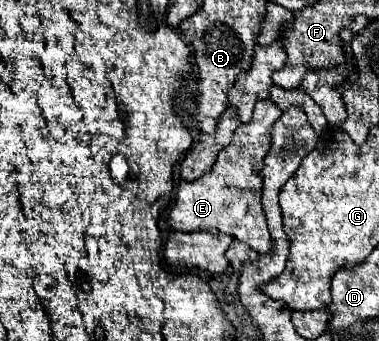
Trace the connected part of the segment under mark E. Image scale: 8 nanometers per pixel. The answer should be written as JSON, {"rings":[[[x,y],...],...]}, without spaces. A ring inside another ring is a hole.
{"rings":[[[271,99],[257,101],[251,121],[235,129],[231,145],[219,153],[211,171],[191,183],[179,181],[173,205],[169,209],[169,227],[173,231],[217,229],[237,241],[247,243],[257,253],[267,253],[271,249],[271,235],[261,209],[261,169],[265,153],[271,145],[269,131],[279,115],[281,109]],[[223,193],[229,193],[229,196],[223,199]]]}

